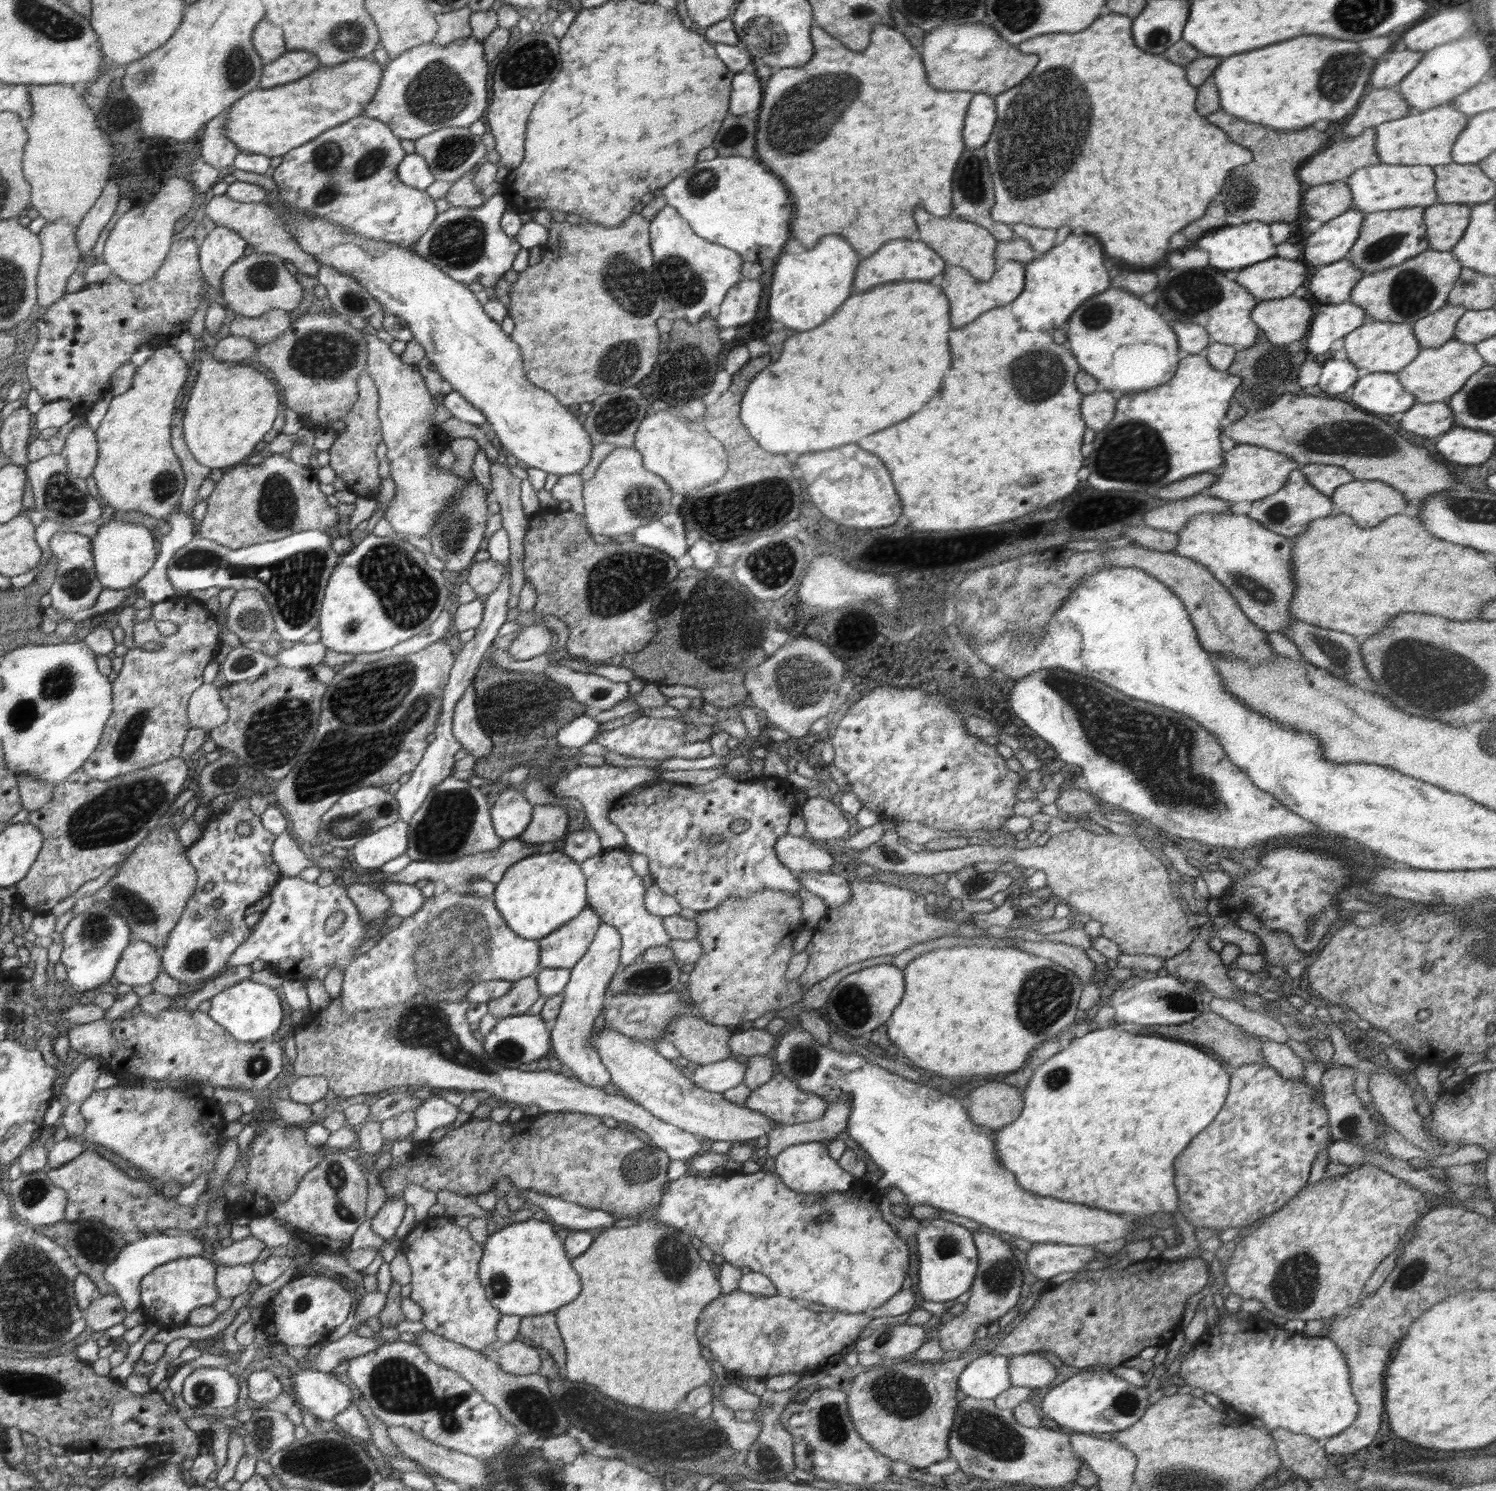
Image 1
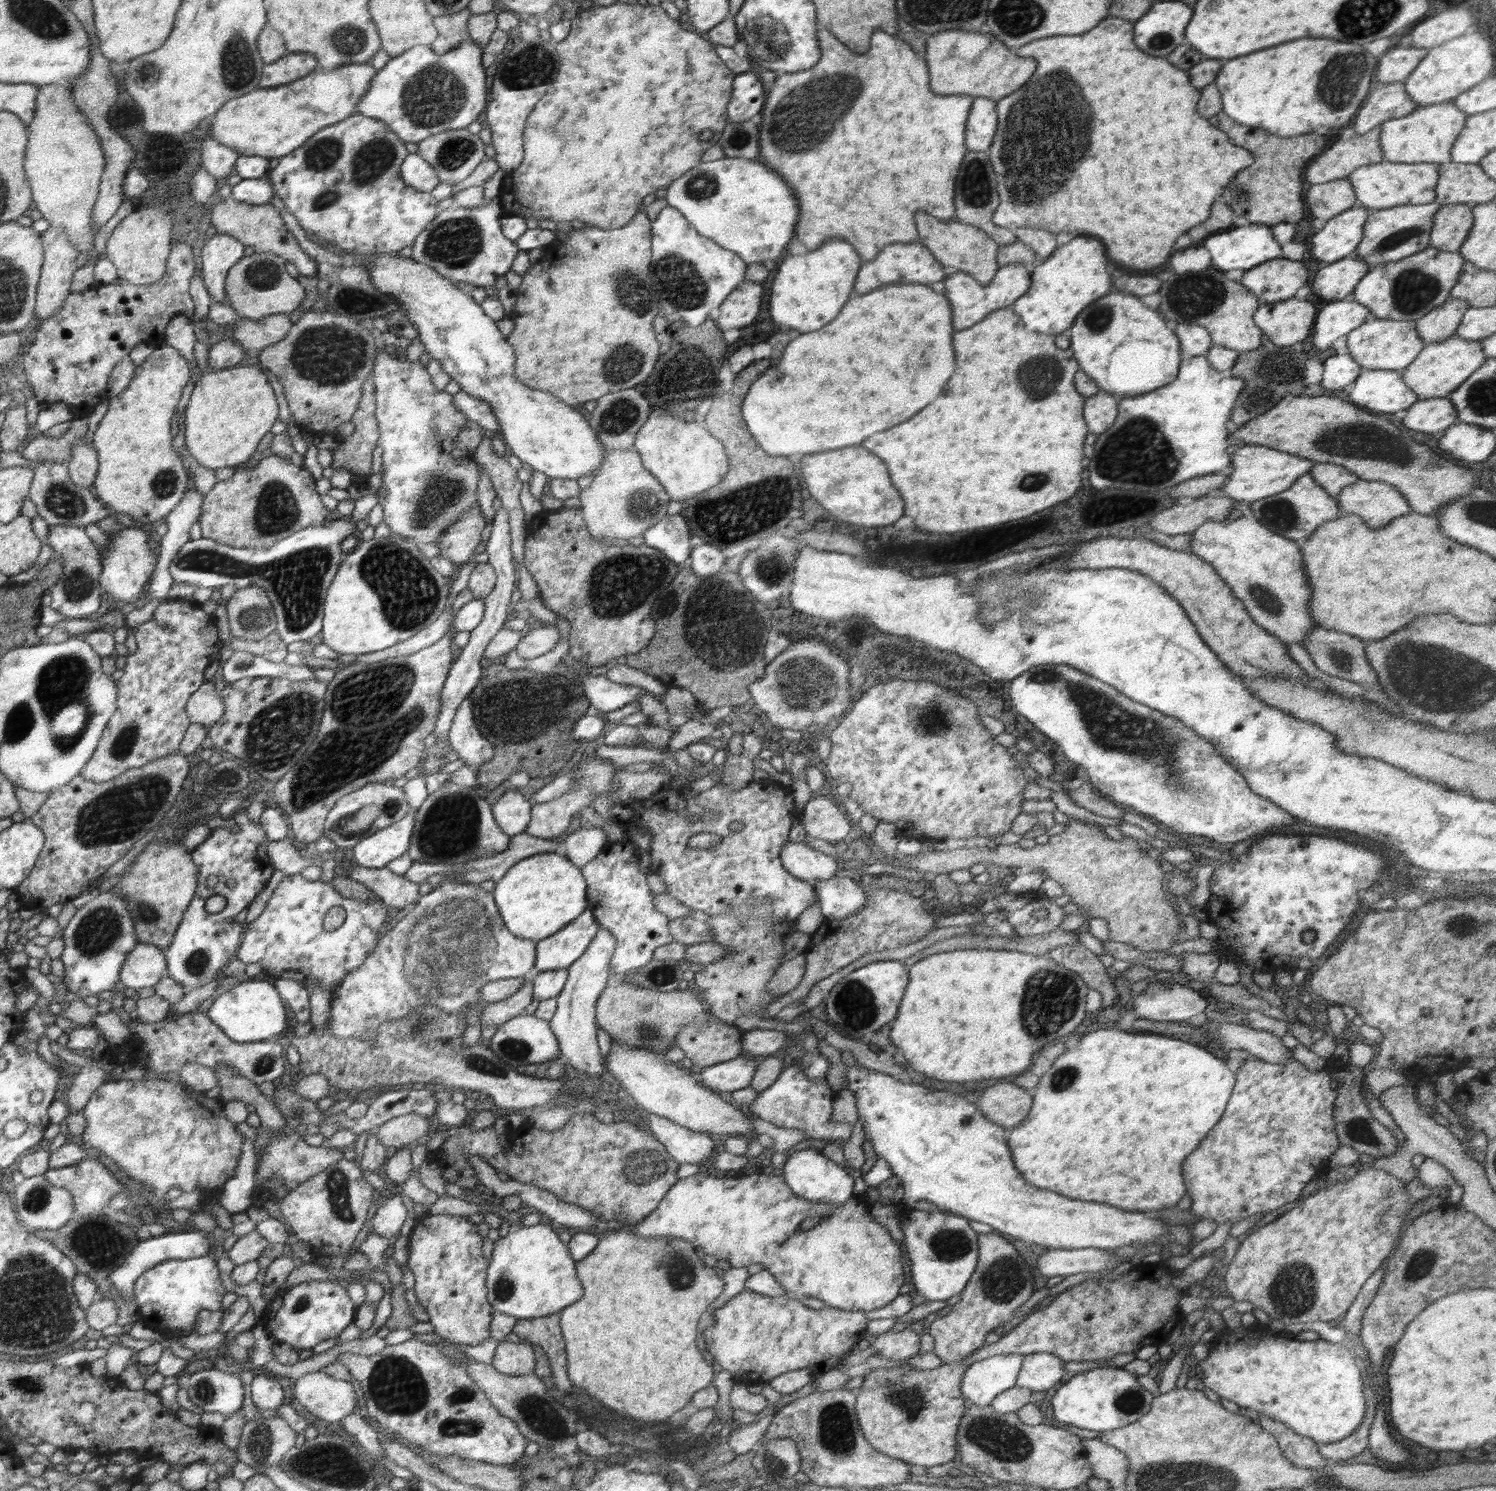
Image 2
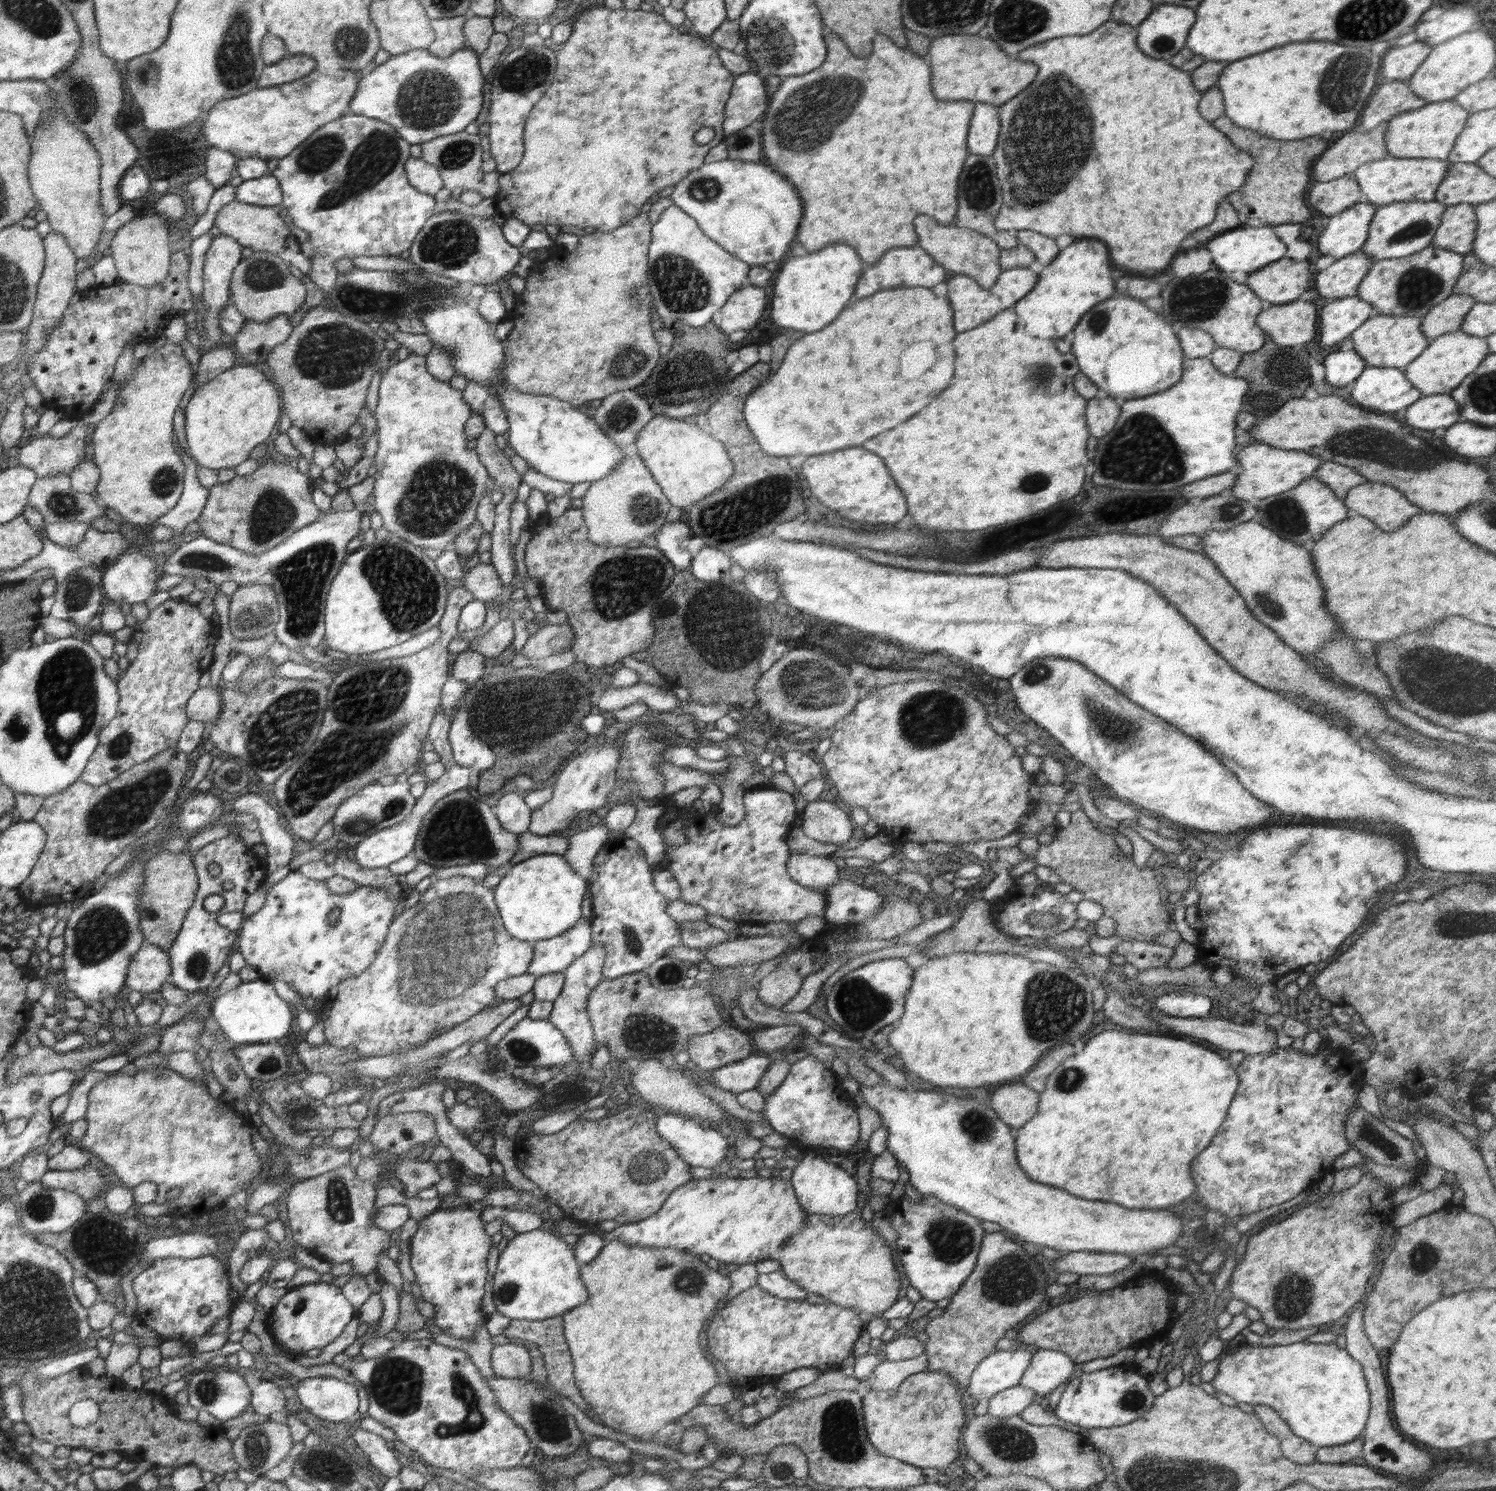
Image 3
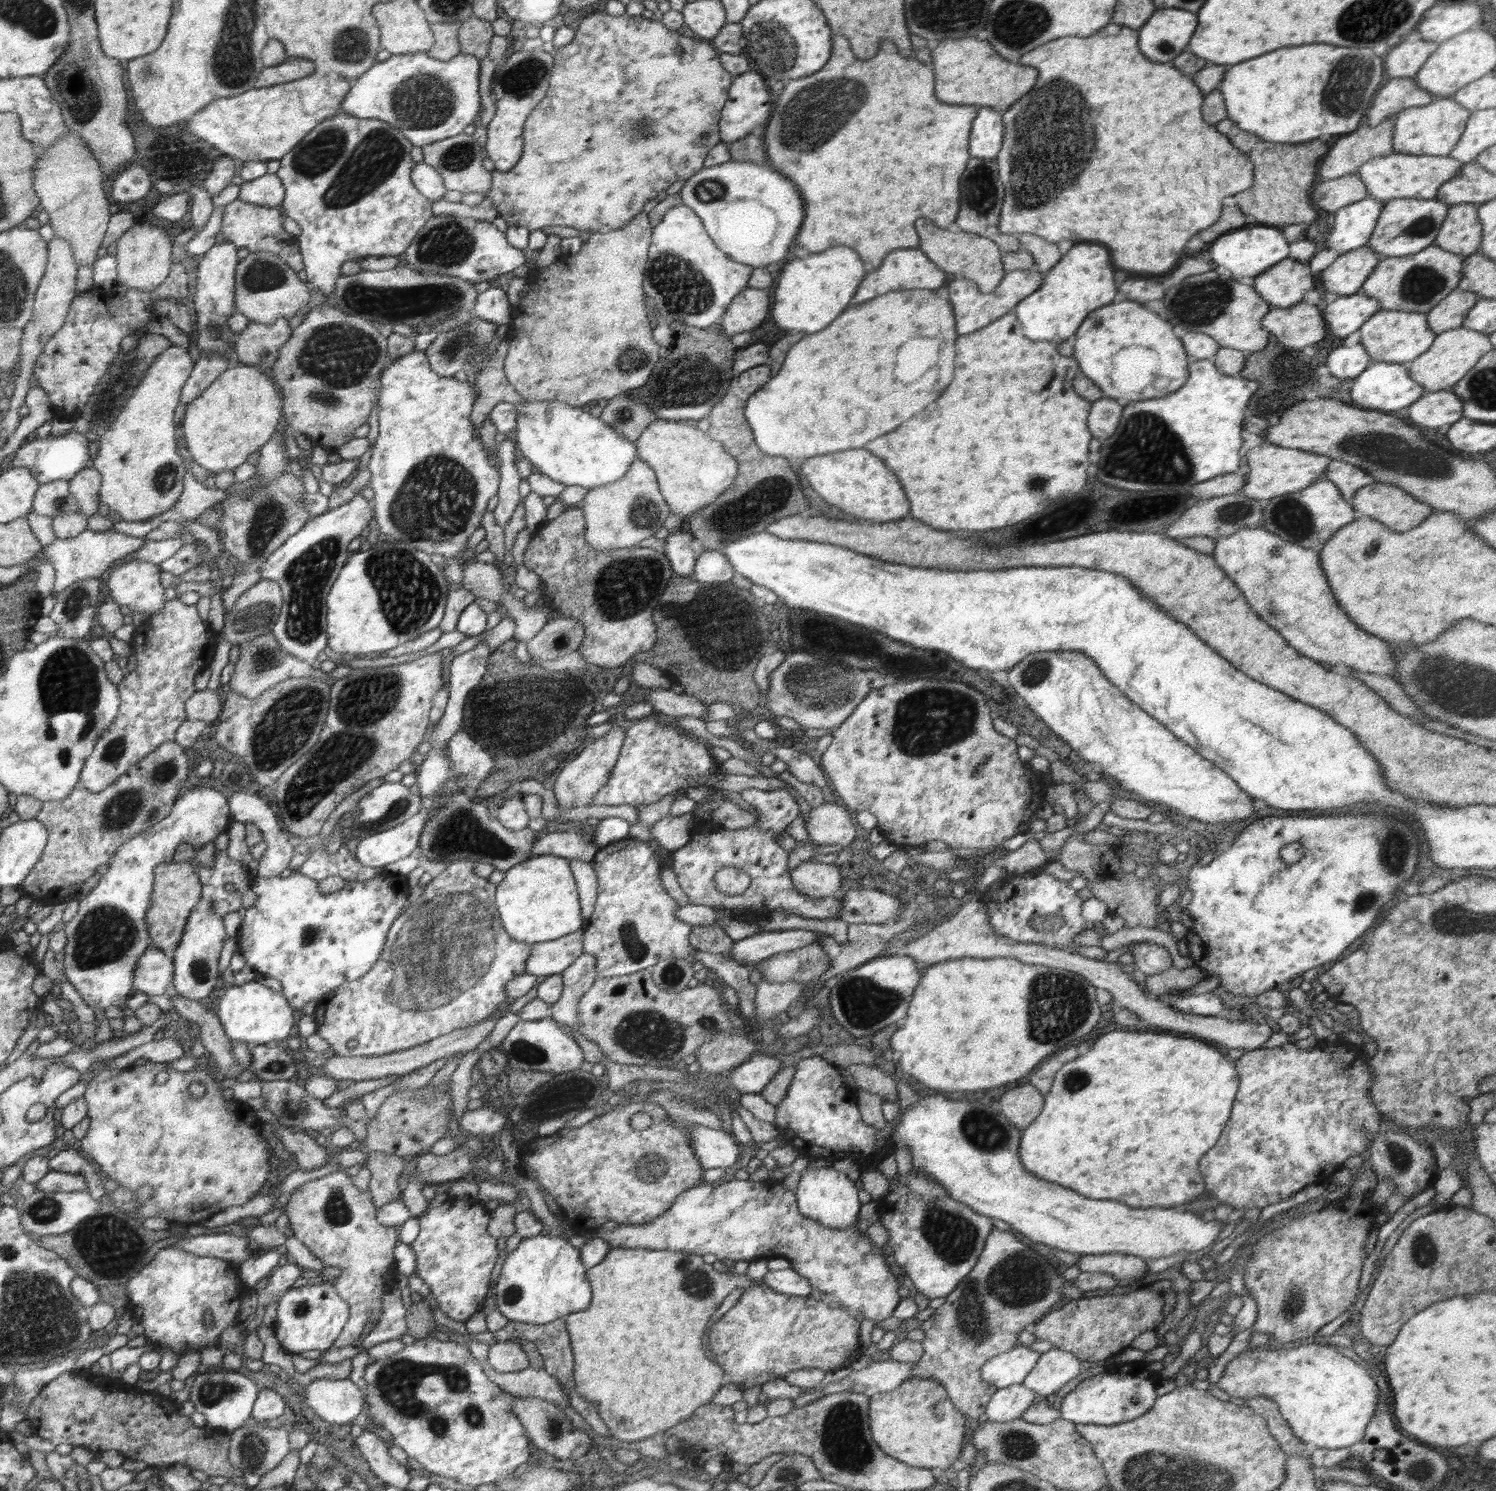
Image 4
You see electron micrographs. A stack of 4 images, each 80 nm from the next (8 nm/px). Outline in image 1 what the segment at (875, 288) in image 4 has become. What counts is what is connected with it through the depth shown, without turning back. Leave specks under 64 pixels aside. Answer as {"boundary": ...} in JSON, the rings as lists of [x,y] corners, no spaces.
{"boundary":[[[916,238],[912,240],[892,240],[876,252],[876,256],[866,258],[864,264],[860,264],[860,272],[856,272],[856,294],[866,292],[874,288],[876,284],[884,282],[896,282],[896,280],[906,281],[930,281],[934,276],[944,272],[949,266],[930,248],[925,242]]]}

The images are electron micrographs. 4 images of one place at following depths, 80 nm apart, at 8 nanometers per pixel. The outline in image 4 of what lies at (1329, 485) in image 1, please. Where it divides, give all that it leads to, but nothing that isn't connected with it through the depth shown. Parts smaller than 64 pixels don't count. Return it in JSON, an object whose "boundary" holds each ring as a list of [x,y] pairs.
{"boundary":[[[1333,460],[1324,471],[1323,479],[1336,485],[1343,499],[1350,504],[1352,497],[1360,491],[1360,488],[1376,483],[1374,476],[1370,476],[1363,469],[1356,468],[1343,460]]]}

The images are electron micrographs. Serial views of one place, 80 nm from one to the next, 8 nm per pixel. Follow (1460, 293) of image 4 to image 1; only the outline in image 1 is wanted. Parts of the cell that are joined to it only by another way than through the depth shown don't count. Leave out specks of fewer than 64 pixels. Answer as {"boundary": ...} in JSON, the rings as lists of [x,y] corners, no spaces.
{"boundary":[[[1450,304],[1440,310],[1417,320],[1413,324],[1413,333],[1420,349],[1440,348],[1454,336],[1456,323],[1467,311],[1465,306]]]}

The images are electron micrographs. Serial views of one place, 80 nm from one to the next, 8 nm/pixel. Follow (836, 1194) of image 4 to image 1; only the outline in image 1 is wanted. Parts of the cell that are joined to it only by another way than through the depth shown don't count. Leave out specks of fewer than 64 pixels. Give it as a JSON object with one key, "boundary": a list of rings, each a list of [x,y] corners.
{"boundary":[[[812,1139],[809,1143],[788,1146],[769,1162],[772,1164],[772,1171],[782,1177],[788,1188],[816,1194],[840,1192],[839,1164],[828,1155],[828,1147],[822,1142]]]}

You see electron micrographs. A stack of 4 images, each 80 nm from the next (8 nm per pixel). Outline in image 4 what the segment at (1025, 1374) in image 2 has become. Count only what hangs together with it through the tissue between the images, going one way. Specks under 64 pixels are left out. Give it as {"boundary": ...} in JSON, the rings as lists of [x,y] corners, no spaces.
{"boundary":[[[1059,1349],[1048,1350],[1040,1355],[1034,1370],[1021,1384],[1036,1392],[1040,1400],[1043,1400],[1079,1376],[1086,1366],[1071,1352]]]}

